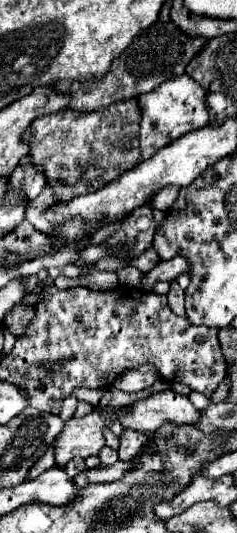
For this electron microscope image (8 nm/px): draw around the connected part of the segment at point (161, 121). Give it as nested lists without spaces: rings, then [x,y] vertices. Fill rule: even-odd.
[[[175,76],[175,80],[165,80],[159,84],[159,88],[153,88],[151,92],[137,96],[139,108],[143,112],[141,120],[141,158],[151,158],[159,148],[171,144],[173,140],[181,138],[183,134],[191,130],[199,130],[207,126],[209,114],[205,104],[205,92],[203,86],[199,86],[191,76]]]

